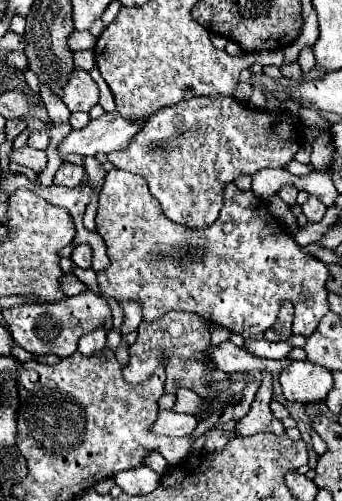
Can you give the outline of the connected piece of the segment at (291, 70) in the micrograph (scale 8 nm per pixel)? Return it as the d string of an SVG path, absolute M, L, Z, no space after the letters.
M295 60L295 62L285 62L285 64L281 66L281 74L283 74L283 76L289 76L289 78L293 78L293 80L297 80L297 82L303 78L297 60Z

